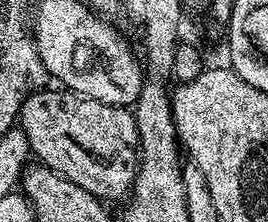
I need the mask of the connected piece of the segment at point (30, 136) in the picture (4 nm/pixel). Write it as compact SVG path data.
M50 88L34 90L21 105L18 125L29 141L31 154L41 164L64 175L101 201L120 199L123 196L124 199L133 190L140 156L139 135L133 112L127 106L100 103L99 100L84 98L67 89Z

